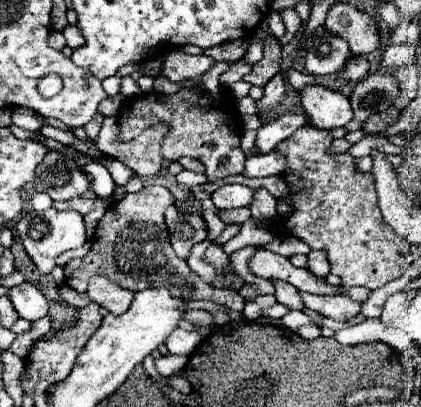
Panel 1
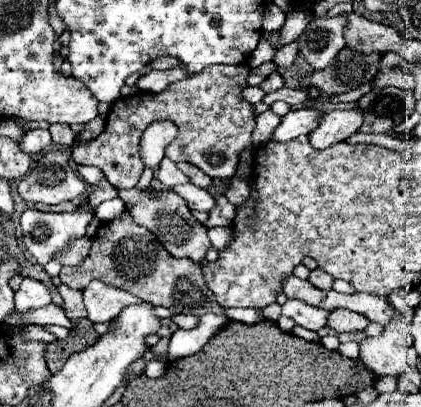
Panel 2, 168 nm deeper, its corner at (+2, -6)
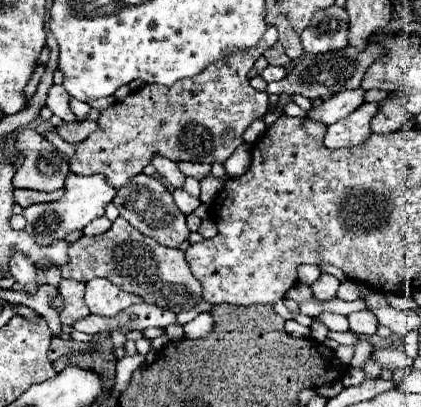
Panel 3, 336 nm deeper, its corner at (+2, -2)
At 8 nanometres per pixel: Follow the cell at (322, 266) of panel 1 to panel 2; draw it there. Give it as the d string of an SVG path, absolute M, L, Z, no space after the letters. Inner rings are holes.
M321 268L311 270L311 274L309 274L309 282L311 282L313 286L321 288L321 290L329 290L329 288L333 286L333 278L331 278L327 272L323 272Z

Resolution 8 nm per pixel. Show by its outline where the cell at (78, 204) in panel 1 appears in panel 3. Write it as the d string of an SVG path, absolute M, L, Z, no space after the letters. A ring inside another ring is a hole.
M15 190L15 204L19 204L21 208L27 208L31 204L39 204L39 202L53 202L61 198L61 190L57 192L37 192L37 190Z

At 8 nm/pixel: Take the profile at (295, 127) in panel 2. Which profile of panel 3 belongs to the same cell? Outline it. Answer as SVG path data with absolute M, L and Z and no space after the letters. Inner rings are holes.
M363 88L345 90L345 92L335 94L333 98L325 100L319 108L311 108L309 118L319 120L319 122L329 126L329 124L349 116L351 112L355 112L361 104L365 104L365 90Z

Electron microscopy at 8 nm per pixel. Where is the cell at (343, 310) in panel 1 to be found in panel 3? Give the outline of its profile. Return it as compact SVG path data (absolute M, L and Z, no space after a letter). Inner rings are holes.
M363 310L363 312L353 312L347 316L349 324L351 324L351 332L361 334L361 336L373 336L377 332L377 318L373 316L371 310Z

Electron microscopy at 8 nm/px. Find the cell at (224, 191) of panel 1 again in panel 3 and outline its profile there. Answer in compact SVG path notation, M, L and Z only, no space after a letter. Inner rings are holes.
M173 190L173 198L175 198L175 204L179 206L179 210L181 210L183 214L191 214L191 212L201 204L199 200L191 198L185 190Z

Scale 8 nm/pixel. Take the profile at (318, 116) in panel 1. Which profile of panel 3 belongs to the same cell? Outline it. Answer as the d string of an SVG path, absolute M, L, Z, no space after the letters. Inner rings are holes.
M363 104L347 118L327 126L325 146L327 148L349 148L363 144L371 132L371 118L377 114L379 104Z

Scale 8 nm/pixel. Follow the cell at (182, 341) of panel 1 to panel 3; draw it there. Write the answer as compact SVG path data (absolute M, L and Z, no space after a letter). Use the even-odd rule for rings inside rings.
M203 312L195 320L191 320L189 324L185 324L183 330L185 330L185 336L187 338L203 338L203 336L211 334L211 328L213 328L211 324L213 324L211 314L209 312Z

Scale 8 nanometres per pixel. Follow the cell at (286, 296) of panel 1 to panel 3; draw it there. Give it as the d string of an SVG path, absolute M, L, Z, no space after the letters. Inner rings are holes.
M321 314L319 318L323 320L323 324L327 324L329 330L335 330L335 332L347 332L349 330L347 316L341 316L341 314Z

